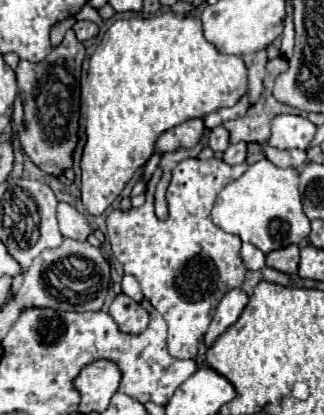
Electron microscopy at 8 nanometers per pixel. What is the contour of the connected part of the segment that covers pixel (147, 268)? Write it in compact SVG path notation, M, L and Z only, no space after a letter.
M212 157L212 159L184 159L184 161L180 161L180 163L172 169L172 181L170 181L170 185L168 185L168 211L170 211L170 215L168 215L166 221L158 221L156 215L154 215L154 189L156 189L156 183L158 183L160 177L162 177L162 169L156 169L156 171L152 173L152 177L150 177L150 181L148 181L148 185L146 185L146 203L144 203L142 207L138 207L138 209L128 209L128 211L120 211L120 209L118 209L118 211L114 211L114 213L108 215L106 225L108 225L108 239L110 239L110 245L112 245L112 255L122 263L126 275L134 275L134 277L136 277L136 281L138 281L140 287L142 287L144 297L146 297L146 299L152 303L152 307L166 319L166 323L168 323L168 351L170 351L170 355L176 357L176 359L194 359L194 357L198 355L200 341L202 341L202 337L204 337L204 333L206 333L206 329L208 329L208 325L210 325L210 321L212 321L212 317L214 317L214 311L216 311L220 299L222 299L228 291L238 289L238 287L244 283L246 267L244 267L242 257L240 257L240 239L238 239L236 235L230 235L230 233L218 229L218 227L212 223L212 219L210 219L210 211L212 211L212 205L214 205L216 195L218 195L228 183L232 183L234 179L238 179L246 169L248 169L246 163L242 163L242 165L228 165L224 159L216 159L216 157Z

